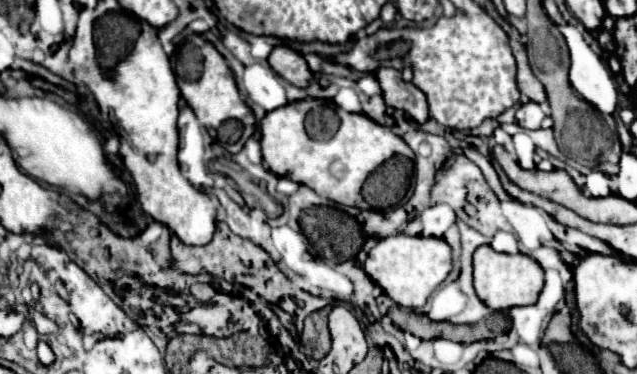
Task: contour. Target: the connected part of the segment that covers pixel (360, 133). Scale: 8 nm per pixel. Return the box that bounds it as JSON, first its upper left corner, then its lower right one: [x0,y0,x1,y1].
[259,98,415,210]

